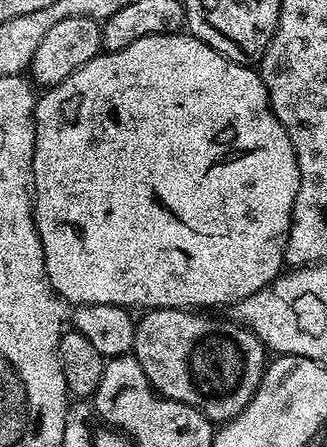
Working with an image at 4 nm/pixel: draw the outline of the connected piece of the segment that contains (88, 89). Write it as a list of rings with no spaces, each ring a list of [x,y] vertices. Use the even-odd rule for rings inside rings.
[[[187,32],[163,33],[162,35],[150,35],[146,39],[138,39],[138,43],[130,43],[130,47],[122,47],[117,53],[101,51],[94,59],[90,59],[81,69],[75,69],[69,77],[62,79],[62,83],[45,88],[39,94],[34,114],[36,123],[36,150],[34,151],[34,163],[32,164],[32,183],[34,186],[34,200],[32,202],[32,218],[36,220],[36,230],[40,236],[40,242],[44,248],[44,266],[46,275],[52,284],[52,292],[57,298],[69,301],[69,306],[82,305],[141,305],[141,310],[150,309],[188,309],[189,307],[204,307],[200,305],[224,305],[230,307],[235,301],[246,299],[246,295],[254,295],[263,285],[268,285],[279,277],[285,268],[284,248],[288,246],[288,232],[292,226],[292,208],[294,199],[298,195],[298,183],[300,172],[294,155],[294,147],[290,143],[290,135],[278,123],[278,119],[272,113],[268,102],[268,92],[262,83],[259,72],[255,68],[240,65],[229,57],[224,57],[214,47],[202,43],[198,38]]]

